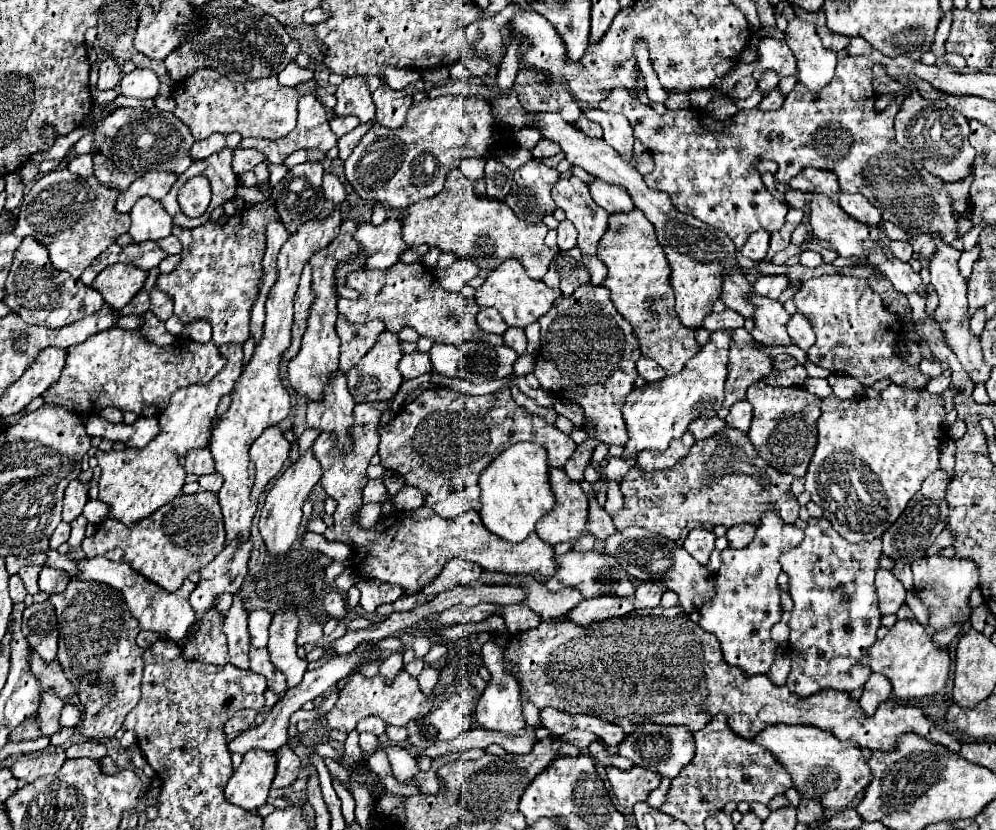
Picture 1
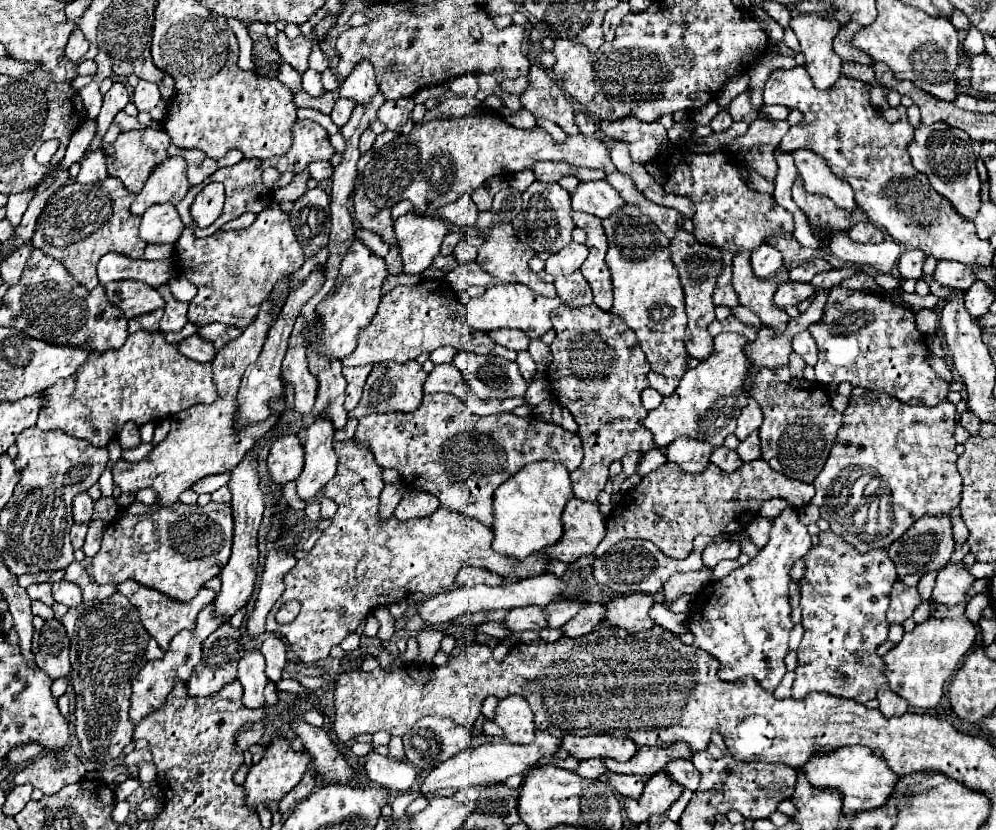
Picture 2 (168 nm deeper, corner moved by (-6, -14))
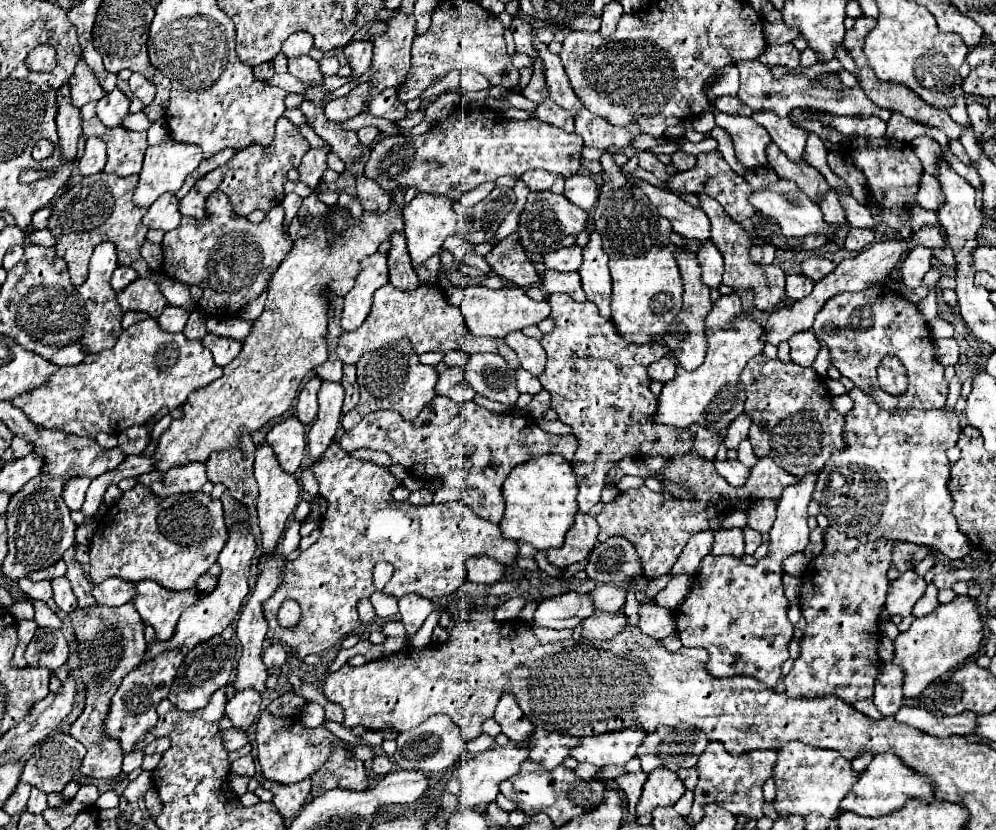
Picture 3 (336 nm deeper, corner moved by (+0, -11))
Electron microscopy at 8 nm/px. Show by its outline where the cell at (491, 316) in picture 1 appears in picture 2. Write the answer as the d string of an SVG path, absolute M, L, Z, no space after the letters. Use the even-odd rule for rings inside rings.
M495 330L495 332L489 332L489 336L497 344L501 344L509 350L515 350L515 352L527 350L527 346L529 346L529 338L521 330Z

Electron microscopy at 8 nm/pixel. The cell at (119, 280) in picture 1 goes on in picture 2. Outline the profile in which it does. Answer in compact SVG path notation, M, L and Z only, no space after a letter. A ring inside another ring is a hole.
M123 280L123 282L111 282L105 288L109 302L121 308L127 320L165 306L163 296L153 286L147 286L143 282Z

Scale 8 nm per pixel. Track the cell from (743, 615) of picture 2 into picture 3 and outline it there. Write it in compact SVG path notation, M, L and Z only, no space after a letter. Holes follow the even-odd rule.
M815 475L803 477L797 485L785 487L779 503L777 503L777 519L771 529L771 539L767 543L769 553L757 561L757 565L743 565L737 557L715 557L707 555L703 559L703 569L699 577L695 577L689 595L683 605L677 609L677 633L683 647L703 647L709 651L707 671L713 677L731 677L731 675L753 675L763 681L767 687L775 687L781 677L781 665L789 659L787 645L793 635L793 625L787 619L789 601L783 593L783 559L789 555L803 551L809 543L809 527L807 527L807 505L811 501L811 493L815 487Z

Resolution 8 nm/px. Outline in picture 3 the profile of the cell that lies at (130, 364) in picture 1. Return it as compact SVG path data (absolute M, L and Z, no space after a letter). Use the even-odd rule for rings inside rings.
M145 319L125 329L113 349L87 355L79 365L61 367L47 385L21 393L13 405L43 427L55 427L71 435L95 439L97 433L117 435L131 425L145 425L163 407L173 409L183 405L193 391L209 385L221 377L221 373L223 369L213 363L211 353L201 345L201 341L191 341L183 333L167 333L159 327L157 319Z

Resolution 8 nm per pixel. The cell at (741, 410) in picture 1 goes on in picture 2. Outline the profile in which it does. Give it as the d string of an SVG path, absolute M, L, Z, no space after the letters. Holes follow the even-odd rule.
M751 432L743 442L739 442L737 446L737 454L743 462L751 462L761 458L761 450L759 450L759 434Z

